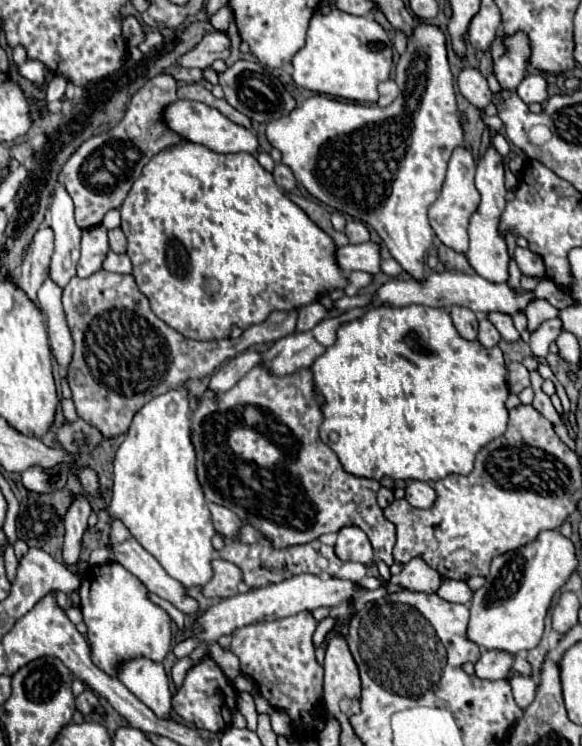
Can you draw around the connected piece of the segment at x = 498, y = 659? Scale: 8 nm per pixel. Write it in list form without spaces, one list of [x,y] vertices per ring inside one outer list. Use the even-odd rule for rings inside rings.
[[[482,650],[480,662],[476,662],[476,676],[488,680],[502,680],[508,678],[512,668],[514,654],[504,650]]]

